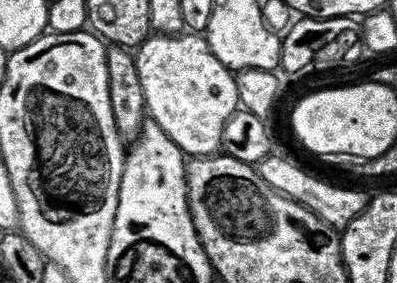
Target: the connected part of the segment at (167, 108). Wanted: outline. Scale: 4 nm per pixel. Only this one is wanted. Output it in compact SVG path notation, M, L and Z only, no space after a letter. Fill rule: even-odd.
M195 32L155 34L139 45L134 56L150 121L159 125L188 157L216 153L224 124L241 103L236 75L213 54L206 37Z

